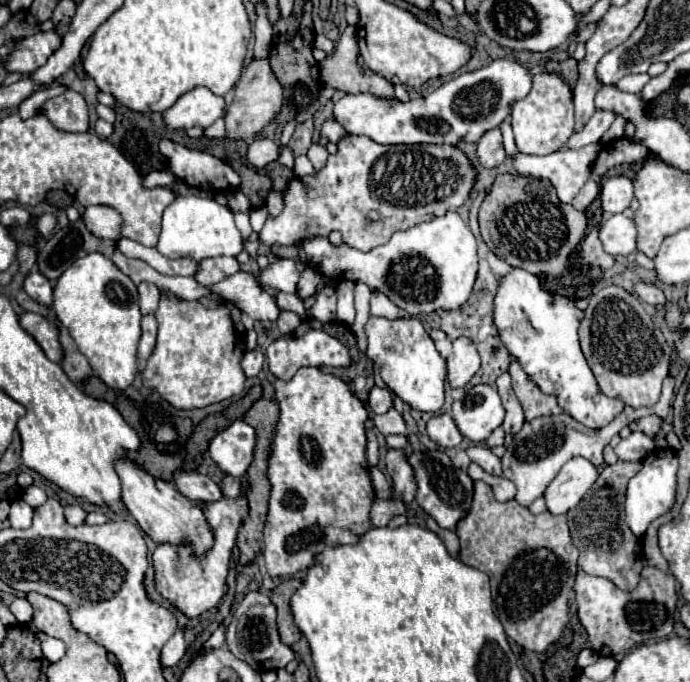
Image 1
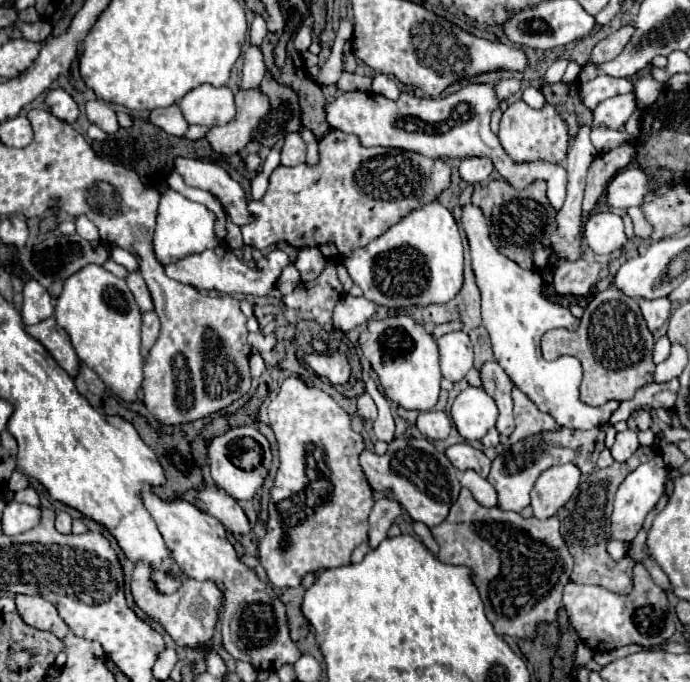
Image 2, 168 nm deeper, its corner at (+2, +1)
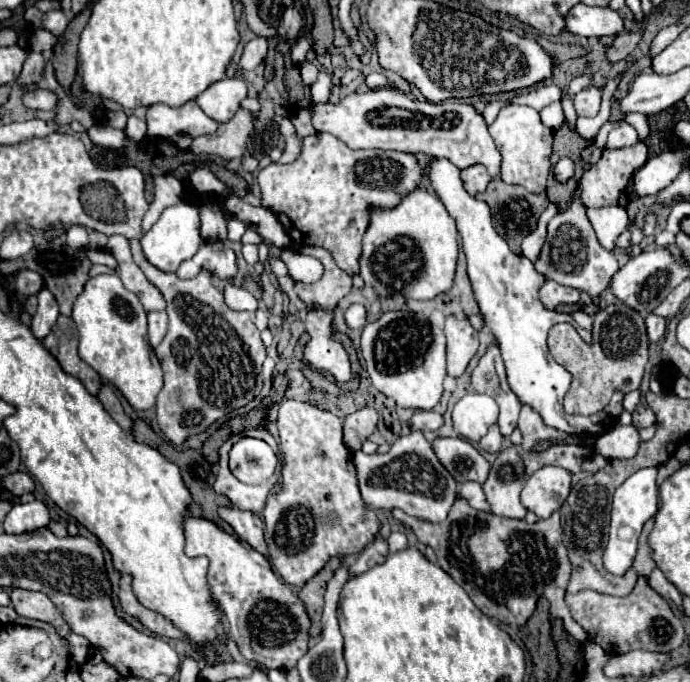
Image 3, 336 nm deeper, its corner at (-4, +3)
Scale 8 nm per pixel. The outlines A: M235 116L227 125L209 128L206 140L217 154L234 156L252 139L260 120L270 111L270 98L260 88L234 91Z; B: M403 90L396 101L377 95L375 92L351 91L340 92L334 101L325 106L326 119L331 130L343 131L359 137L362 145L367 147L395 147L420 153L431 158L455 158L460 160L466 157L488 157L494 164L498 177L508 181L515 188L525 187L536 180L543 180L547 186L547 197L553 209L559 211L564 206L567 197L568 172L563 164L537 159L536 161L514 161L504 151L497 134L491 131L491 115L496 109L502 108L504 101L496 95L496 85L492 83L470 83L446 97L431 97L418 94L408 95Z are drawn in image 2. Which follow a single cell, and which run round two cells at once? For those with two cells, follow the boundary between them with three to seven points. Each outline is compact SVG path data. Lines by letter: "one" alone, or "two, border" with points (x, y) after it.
A: one
B: one

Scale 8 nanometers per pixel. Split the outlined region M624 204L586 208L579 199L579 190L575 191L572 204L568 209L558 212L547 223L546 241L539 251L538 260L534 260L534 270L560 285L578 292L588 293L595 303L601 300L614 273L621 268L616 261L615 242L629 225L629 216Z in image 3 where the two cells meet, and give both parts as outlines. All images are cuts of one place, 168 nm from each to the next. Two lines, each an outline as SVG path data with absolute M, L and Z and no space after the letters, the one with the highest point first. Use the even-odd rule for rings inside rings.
M579 190L575 191L572 204L568 209L558 212L547 223L546 241L539 251L538 260L534 260L534 270L560 285L578 292L588 293L595 303L601 300L614 273L621 268L621 261L616 261L616 251L607 251L600 246L595 231L586 216L586 206L579 199Z
M624 204L586 208L587 219L595 231L600 246L607 251L615 251L616 239L629 225L626 211Z

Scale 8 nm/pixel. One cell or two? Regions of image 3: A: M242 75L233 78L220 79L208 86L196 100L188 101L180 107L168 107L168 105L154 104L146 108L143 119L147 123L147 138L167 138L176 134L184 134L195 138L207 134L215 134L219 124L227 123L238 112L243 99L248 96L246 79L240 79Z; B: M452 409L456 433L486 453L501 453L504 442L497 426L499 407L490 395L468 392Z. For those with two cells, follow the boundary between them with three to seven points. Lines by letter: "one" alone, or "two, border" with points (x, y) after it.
A: two, border (196, 100), (196, 104), (218, 124)
B: two, border (496, 424), (492, 424), (487, 429), (479, 439), (477, 446)

